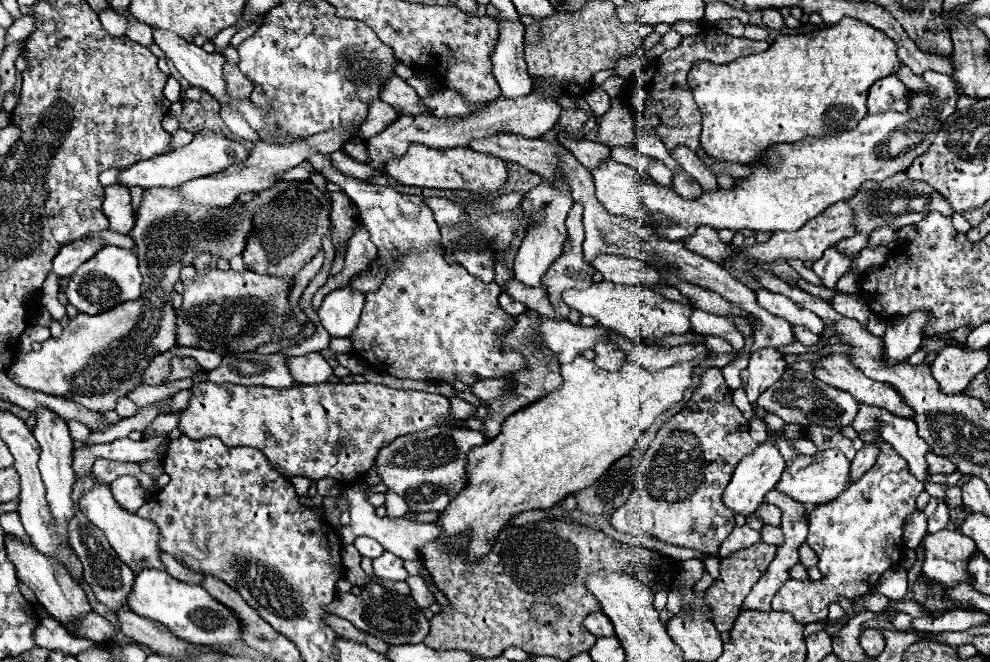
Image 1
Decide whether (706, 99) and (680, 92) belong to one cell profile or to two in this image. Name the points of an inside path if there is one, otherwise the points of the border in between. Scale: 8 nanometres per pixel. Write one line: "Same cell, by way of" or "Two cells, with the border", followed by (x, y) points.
Two cells, with the border (700, 138), (702, 115), (700, 109), (694, 106), (693, 94), (688, 84), (688, 76), (691, 69), (698, 62), (708, 61), (717, 65), (724, 64)

